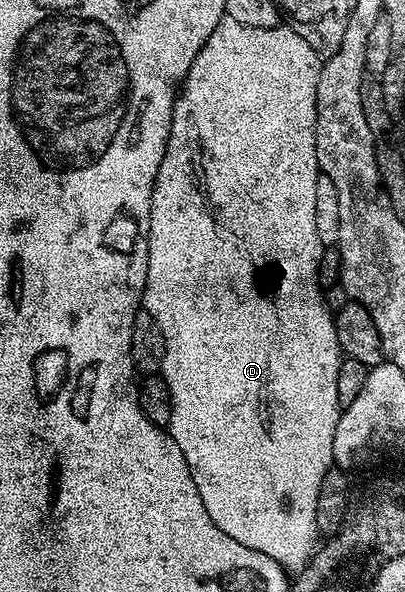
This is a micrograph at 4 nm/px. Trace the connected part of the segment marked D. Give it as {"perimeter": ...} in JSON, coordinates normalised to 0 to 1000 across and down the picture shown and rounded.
{"perimeter":[[[548,29],[543,41],[514,61],[504,81],[474,101],[464,128],[444,140],[444,157],[430,169],[425,216],[415,243],[405,250],[405,270],[395,270],[395,291],[385,291],[375,345],[370,346],[370,390],[365,392],[365,466],[351,495],[351,517],[395,547],[405,561],[410,593],[395,627],[425,669],[425,703],[417,730],[425,743],[444,750],[454,777],[474,797],[484,831],[523,872],[523,885],[543,899],[573,905],[583,919],[647,932],[681,946],[709,966],[733,966],[775,941],[790,916],[780,885],[780,845],[790,838],[790,818],[825,787],[820,736],[830,736],[830,716],[840,688],[830,669],[830,628],[849,603],[830,574],[825,530],[798,503],[785,480],[783,449],[790,446],[798,412],[780,399],[780,304],[790,292],[780,270],[780,142],[795,105],[790,93],[714,42],[689,41],[674,51],[612,47],[612,41],[583,41],[583,34]]]}

